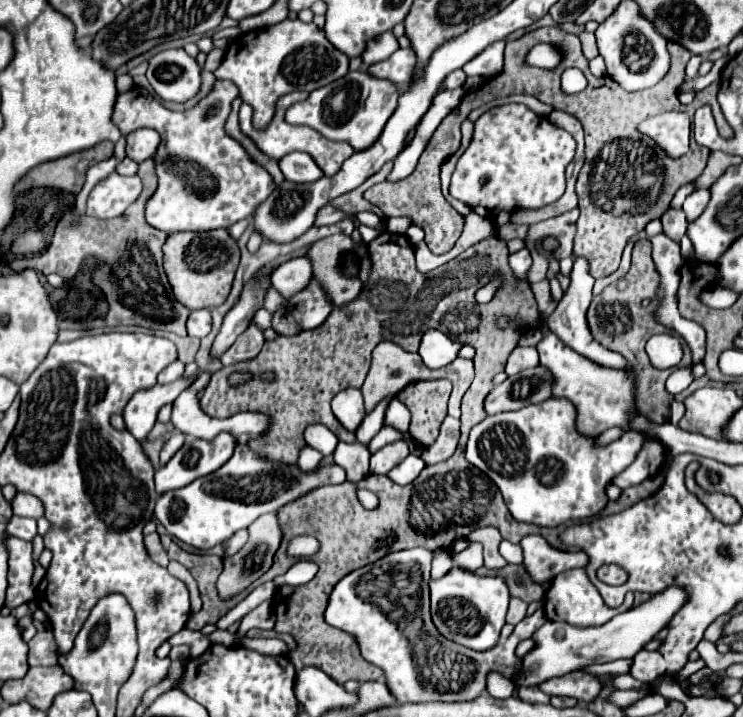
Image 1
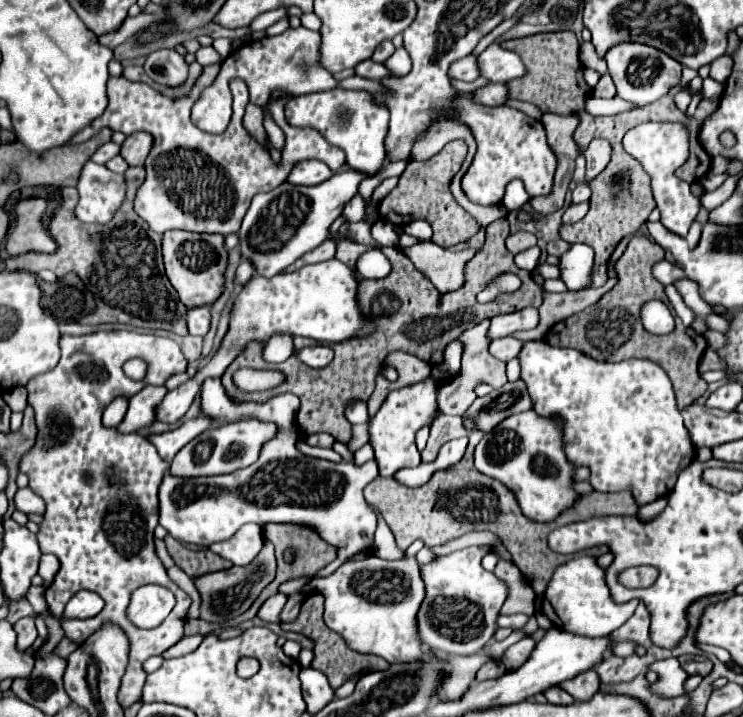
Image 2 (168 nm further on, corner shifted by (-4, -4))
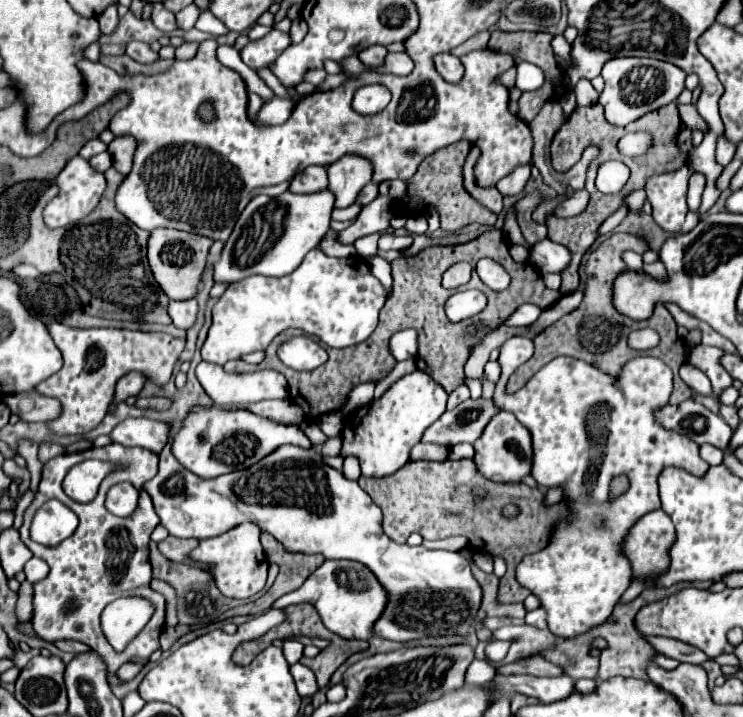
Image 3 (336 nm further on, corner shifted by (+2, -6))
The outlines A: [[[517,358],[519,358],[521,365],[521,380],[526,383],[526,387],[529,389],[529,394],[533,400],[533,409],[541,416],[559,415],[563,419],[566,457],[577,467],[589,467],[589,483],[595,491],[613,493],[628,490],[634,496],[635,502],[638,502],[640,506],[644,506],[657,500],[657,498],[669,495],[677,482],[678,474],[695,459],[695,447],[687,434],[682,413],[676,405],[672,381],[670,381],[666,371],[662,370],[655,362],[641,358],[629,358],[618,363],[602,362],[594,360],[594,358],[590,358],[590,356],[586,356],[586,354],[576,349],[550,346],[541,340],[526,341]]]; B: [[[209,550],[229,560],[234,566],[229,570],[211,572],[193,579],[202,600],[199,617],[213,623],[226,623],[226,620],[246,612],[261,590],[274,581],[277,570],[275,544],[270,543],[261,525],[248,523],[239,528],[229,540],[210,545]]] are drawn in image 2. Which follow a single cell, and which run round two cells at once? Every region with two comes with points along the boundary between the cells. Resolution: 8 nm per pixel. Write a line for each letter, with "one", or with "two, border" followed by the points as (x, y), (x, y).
A: one
B: two, border (263, 532), (262, 545), (255, 556), (245, 565), (234, 565)

